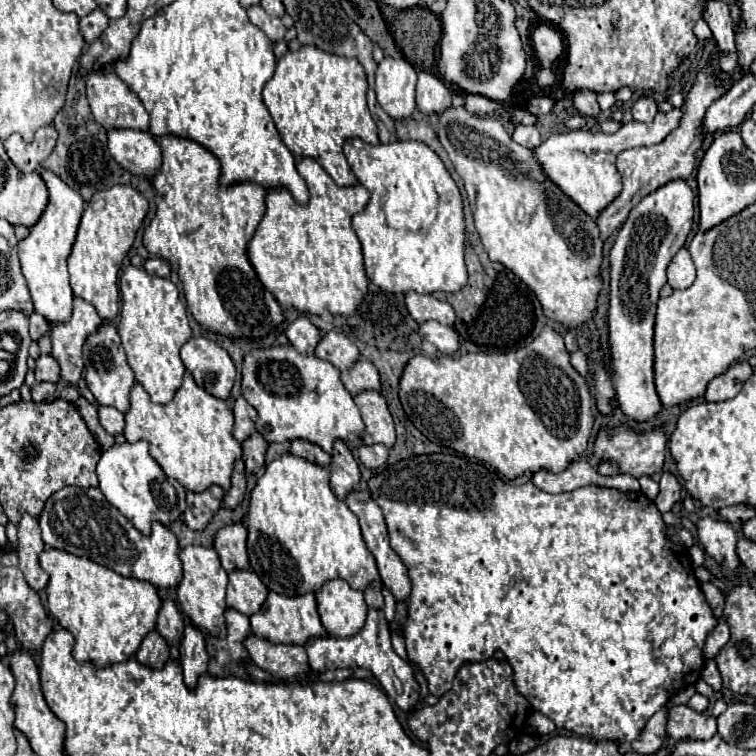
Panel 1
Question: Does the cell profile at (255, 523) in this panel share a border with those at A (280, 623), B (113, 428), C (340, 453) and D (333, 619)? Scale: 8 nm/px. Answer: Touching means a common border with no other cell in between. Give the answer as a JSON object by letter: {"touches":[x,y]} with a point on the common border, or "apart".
{"A":{"touches":[290,596]},"B":"apart","C":{"touches":[331,488]},"D":{"touches":[341,579]}}

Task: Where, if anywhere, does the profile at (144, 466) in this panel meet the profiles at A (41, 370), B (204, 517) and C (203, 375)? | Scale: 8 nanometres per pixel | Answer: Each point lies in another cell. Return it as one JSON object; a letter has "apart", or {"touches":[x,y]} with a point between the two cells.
{"A":"apart","B":{"touches":[186,504]},"C":"apart"}

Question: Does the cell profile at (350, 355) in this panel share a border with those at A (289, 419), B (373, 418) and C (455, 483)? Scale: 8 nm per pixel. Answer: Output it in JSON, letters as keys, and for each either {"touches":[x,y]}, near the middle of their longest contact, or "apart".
{"A":{"touches":[328,361]},"B":"apart","C":"apart"}

